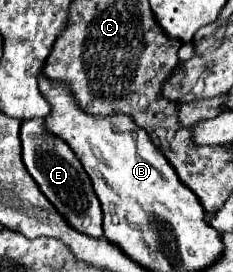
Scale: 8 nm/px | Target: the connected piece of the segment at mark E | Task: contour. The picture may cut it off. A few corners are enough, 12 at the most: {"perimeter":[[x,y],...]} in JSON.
{"perimeter":[[42,119],[22,121],[22,159],[76,231],[102,237],[86,171]]}

